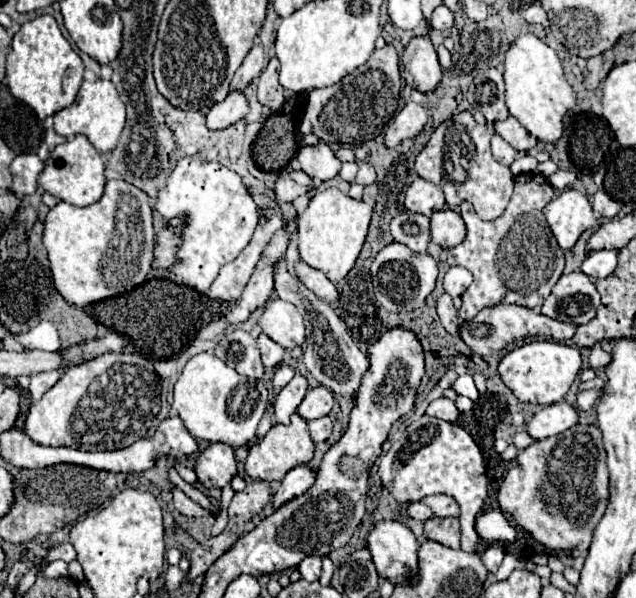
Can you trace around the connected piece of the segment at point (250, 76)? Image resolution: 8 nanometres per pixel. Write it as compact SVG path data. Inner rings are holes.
M255 39L251 51L247 53L245 61L241 63L241 67L237 69L237 73L233 75L233 81L231 81L231 89L233 91L243 91L263 69L265 65L265 53L263 53L263 47L261 47L261 41Z

